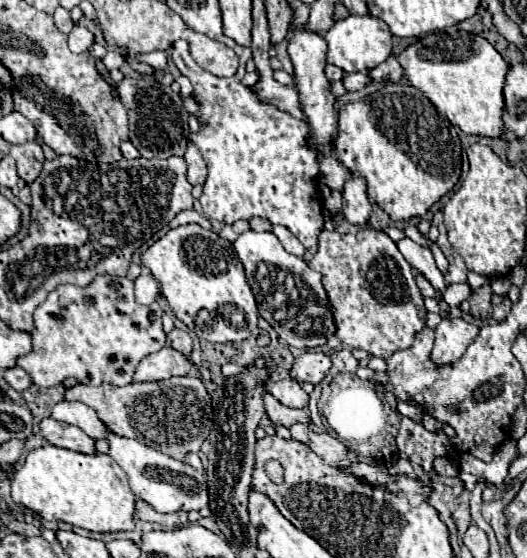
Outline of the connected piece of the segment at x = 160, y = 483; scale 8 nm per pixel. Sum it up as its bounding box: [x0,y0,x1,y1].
[109,433,209,513]

